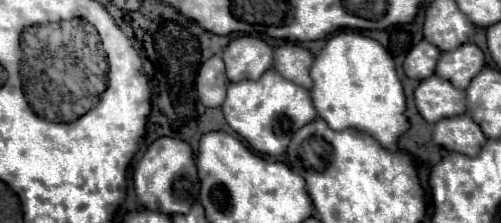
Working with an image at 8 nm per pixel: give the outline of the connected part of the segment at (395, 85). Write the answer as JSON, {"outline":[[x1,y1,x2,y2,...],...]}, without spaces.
{"outline":[[337,33,327,39,325,47,321,53,315,57,315,63,311,67,311,99,315,105,315,111,321,119,331,125,331,129,359,129,371,137,375,137,383,147,387,149,397,149,397,139,399,135,409,127,407,117,403,115,405,111,405,95,401,81,395,73,393,57,379,45,375,39,369,39,359,33]]}

